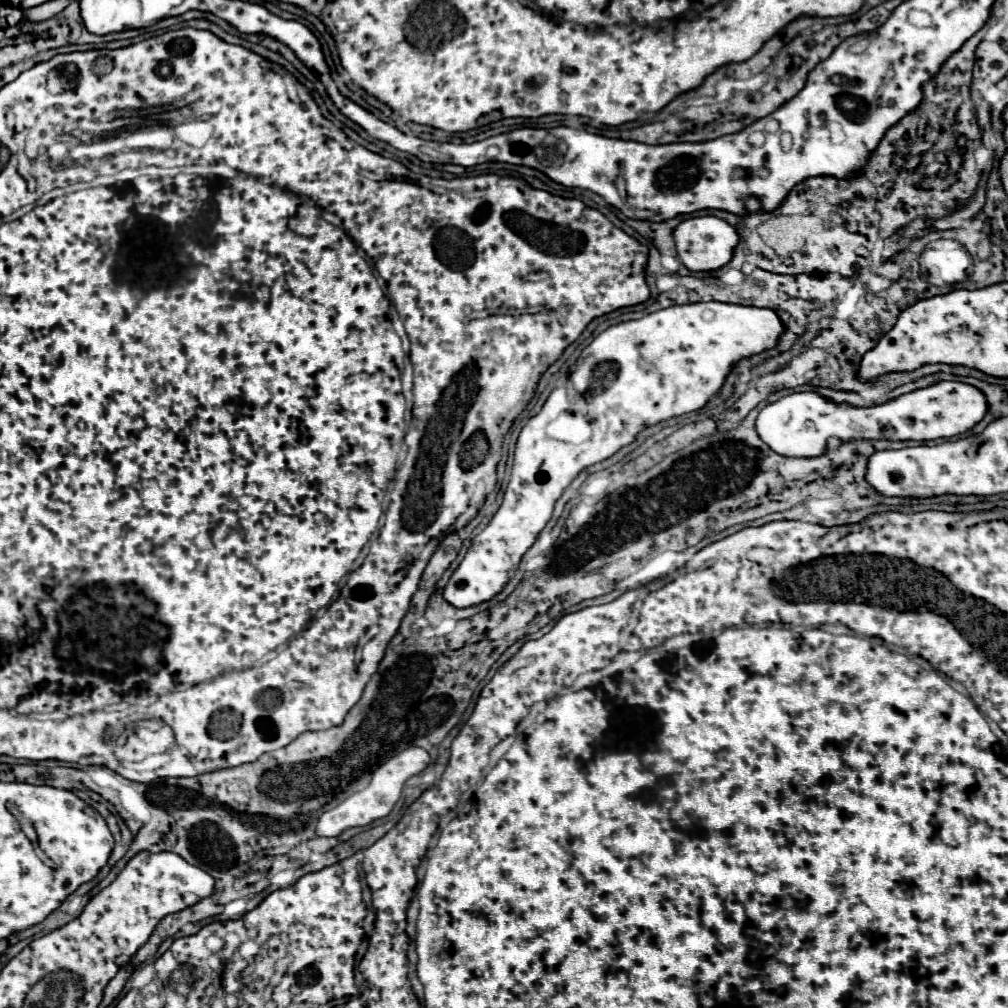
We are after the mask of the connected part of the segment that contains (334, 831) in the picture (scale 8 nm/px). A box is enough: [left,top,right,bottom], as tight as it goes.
[315,746,431,838]

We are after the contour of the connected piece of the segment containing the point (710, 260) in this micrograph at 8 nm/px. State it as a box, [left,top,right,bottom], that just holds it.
[673,216,739,272]

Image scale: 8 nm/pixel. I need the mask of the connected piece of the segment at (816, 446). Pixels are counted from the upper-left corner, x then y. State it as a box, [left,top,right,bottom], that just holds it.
[757,380,987,456]

